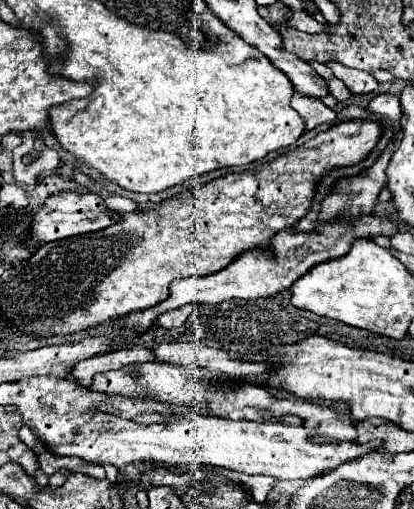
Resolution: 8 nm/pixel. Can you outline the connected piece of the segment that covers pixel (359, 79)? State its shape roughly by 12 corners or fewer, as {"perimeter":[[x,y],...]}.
{"perimeter":[[341,63],[327,65],[351,89],[367,95],[379,87],[371,73]]}

